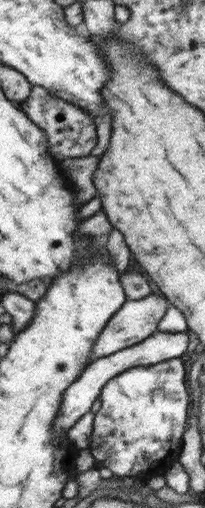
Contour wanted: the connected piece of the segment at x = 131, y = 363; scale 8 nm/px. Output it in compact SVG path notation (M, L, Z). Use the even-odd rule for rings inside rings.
M159 332L150 335L141 343L122 349L117 353L93 360L84 368L82 374L63 392L62 406L58 417L54 421L54 432L65 432L73 427L87 411L91 411L93 403L99 399L103 386L123 371L139 366L152 366L169 359L183 357L189 347L189 334L187 332Z

